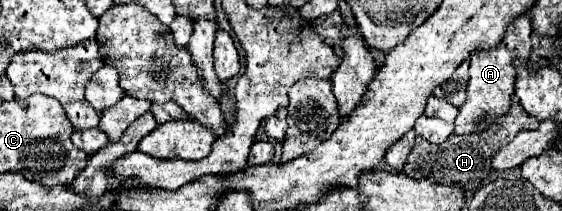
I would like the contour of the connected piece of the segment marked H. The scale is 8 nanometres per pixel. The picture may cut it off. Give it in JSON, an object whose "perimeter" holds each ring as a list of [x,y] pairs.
{"perimeter":[[[514,102],[496,124],[492,124],[488,130],[478,132],[478,134],[468,134],[468,136],[456,136],[452,134],[446,142],[442,144],[430,144],[428,140],[416,136],[414,148],[408,156],[408,162],[404,164],[402,172],[408,174],[410,178],[428,178],[438,184],[448,184],[448,186],[458,186],[464,192],[474,192],[480,188],[480,182],[488,178],[490,172],[490,158],[496,150],[506,146],[518,132],[522,130],[536,130],[538,120],[530,116],[518,102]]]}

